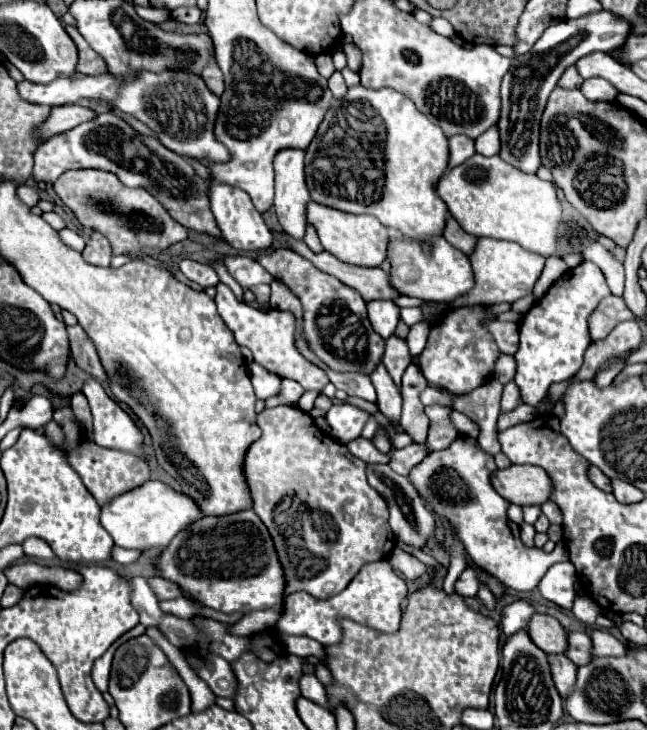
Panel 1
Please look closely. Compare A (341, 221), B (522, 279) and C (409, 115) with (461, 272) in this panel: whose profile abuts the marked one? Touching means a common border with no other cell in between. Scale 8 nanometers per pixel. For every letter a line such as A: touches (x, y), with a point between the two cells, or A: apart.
A: touches (388, 246)
B: touches (468, 290)
C: touches (421, 245)

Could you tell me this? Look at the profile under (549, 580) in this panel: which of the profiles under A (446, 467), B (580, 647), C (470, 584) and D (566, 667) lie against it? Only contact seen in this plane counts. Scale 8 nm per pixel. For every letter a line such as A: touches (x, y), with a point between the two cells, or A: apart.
A: touches (547, 570)
B: apart
C: apart
D: apart

